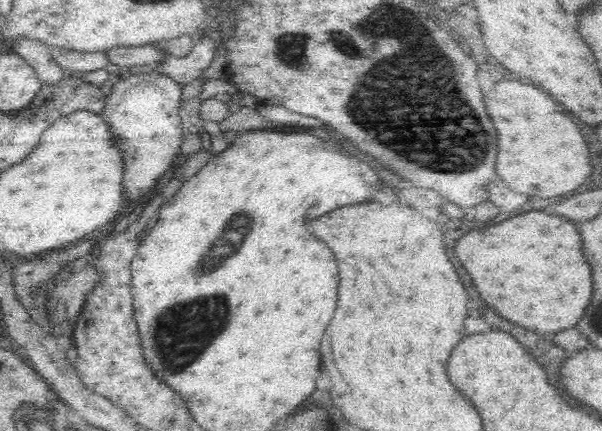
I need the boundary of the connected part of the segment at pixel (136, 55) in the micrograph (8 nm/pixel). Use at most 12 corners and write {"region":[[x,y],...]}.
{"region":[[153,43],[106,50],[118,66],[154,65],[168,54]]}

